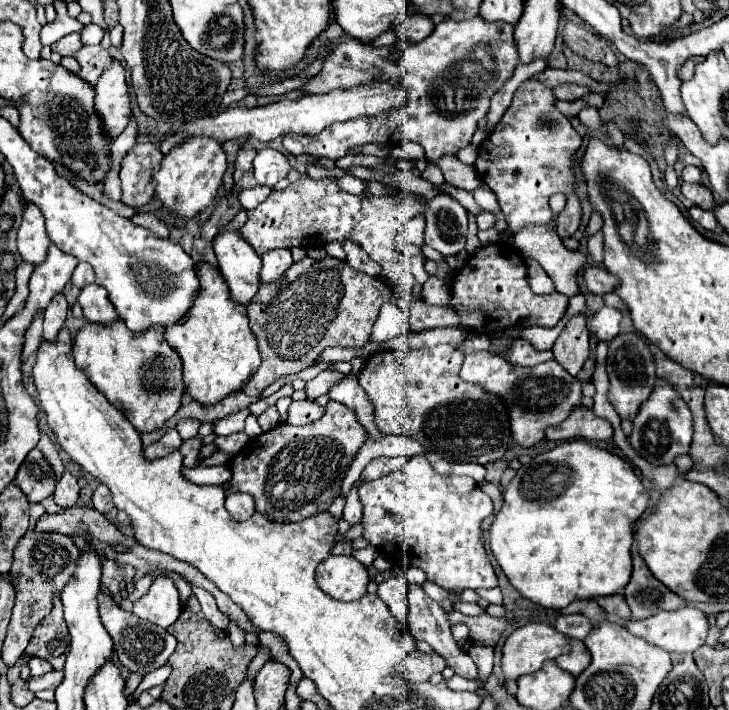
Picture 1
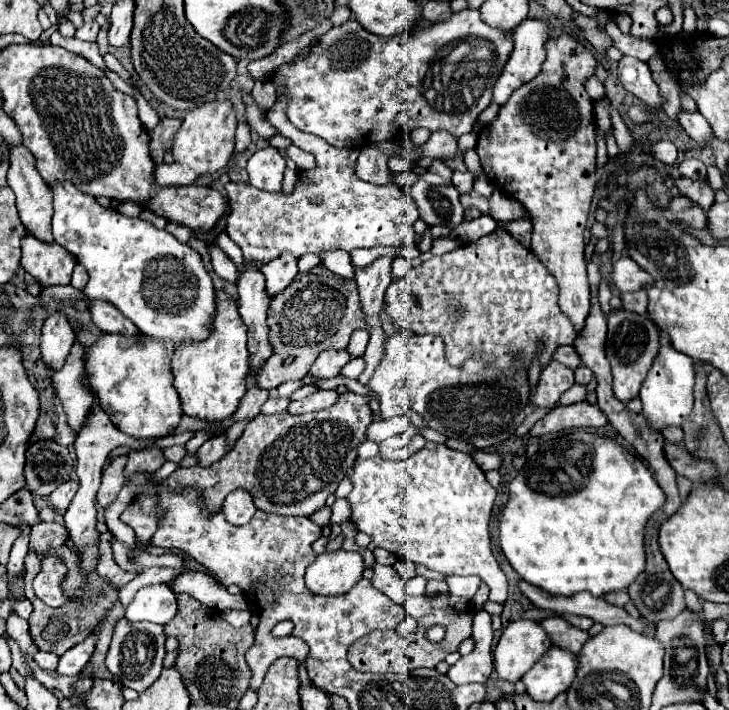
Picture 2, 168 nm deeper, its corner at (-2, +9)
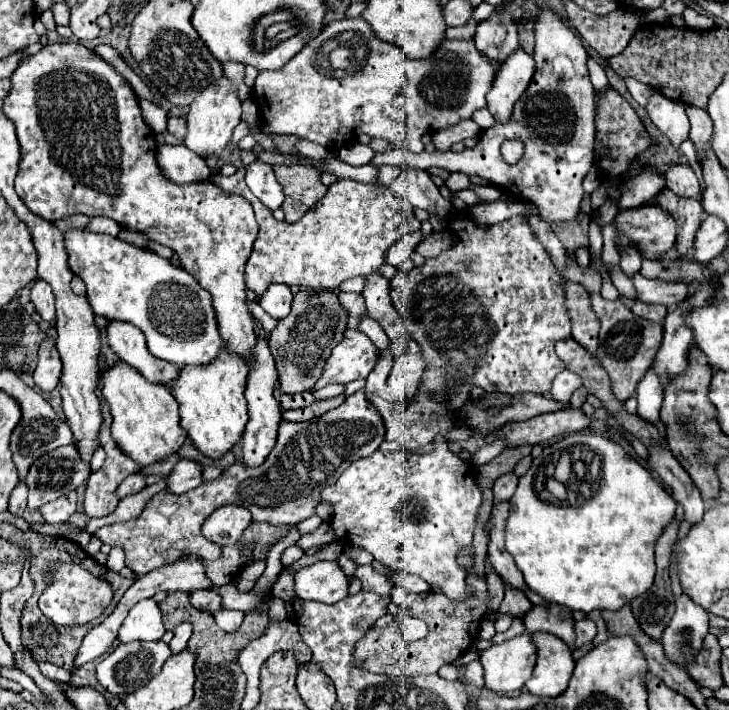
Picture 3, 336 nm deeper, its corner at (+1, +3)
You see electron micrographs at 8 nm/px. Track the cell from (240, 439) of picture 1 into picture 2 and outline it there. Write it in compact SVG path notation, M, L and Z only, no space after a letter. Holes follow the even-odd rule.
M217 435L213 439L209 439L207 443L203 443L197 451L199 457L199 465L213 465L215 461L219 461L225 453L227 453L229 445L227 445L227 435Z

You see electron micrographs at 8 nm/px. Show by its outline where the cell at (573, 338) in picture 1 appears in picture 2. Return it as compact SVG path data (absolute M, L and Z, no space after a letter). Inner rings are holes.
M569 35L549 39L545 43L545 49L547 59L543 63L541 73L511 93L509 101L499 109L497 119L481 129L475 151L481 159L483 171L495 173L493 183L503 193L509 193L515 201L519 201L537 219L531 237L531 251L557 279L559 307L569 317L579 337L591 307L591 293L583 259L583 231L589 215L591 197L595 191L595 117L593 101L585 93L583 81L595 71L597 61L579 41L571 39Z

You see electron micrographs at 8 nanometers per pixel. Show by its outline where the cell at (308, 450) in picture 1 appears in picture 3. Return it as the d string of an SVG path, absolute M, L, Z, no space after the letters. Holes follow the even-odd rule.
M360 389L348 395L340 407L324 413L322 417L306 423L282 421L278 429L278 443L264 465L248 469L242 465L242 461L236 461L218 479L200 483L182 495L160 491L148 501L138 519L102 527L98 537L112 547L122 545L126 567L136 571L136 575L146 575L168 563L184 559L186 555L218 559L218 545L204 541L200 531L202 521L212 511L222 505L240 505L252 513L252 521L266 521L270 525L298 525L306 517L314 515L314 507L320 503L318 497L324 485L332 485L346 465L374 453L382 441L382 417L368 401L364 389Z

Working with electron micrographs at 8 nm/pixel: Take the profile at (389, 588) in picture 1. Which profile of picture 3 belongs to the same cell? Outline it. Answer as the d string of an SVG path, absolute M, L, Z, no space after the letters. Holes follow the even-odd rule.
M360 565L356 571L354 571L354 577L360 579L362 583L362 591L372 591L372 593L378 593L382 597L390 597L390 591L392 591L392 581L380 573L376 573L370 565Z

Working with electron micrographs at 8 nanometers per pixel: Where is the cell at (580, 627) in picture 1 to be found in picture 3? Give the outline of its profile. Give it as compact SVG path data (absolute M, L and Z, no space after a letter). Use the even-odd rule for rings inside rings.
M590 619L576 621L576 643L574 643L574 649L590 643L594 637L596 637L596 625L594 625L594 621L590 621Z

